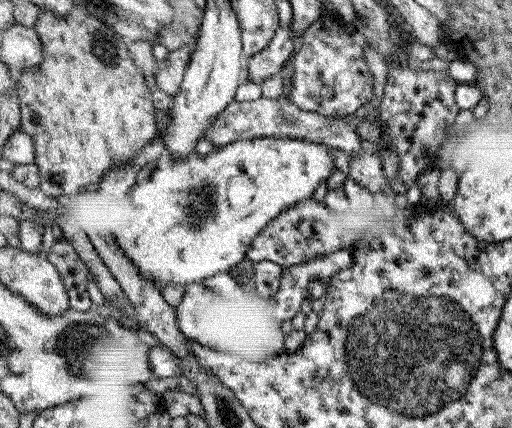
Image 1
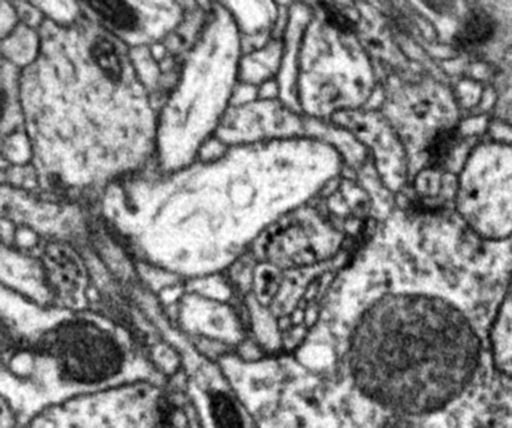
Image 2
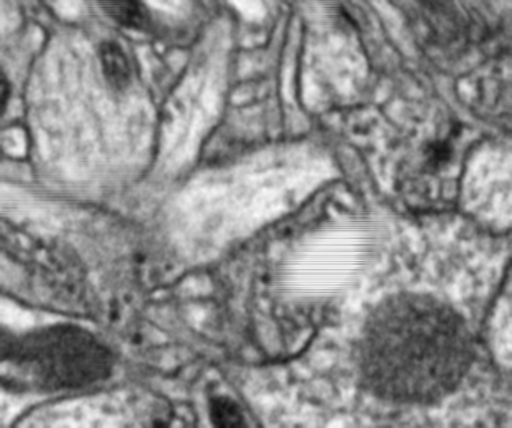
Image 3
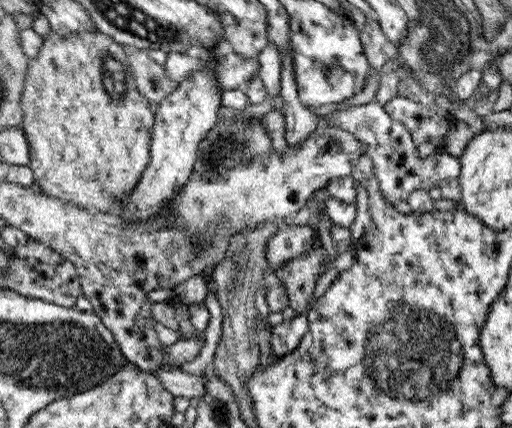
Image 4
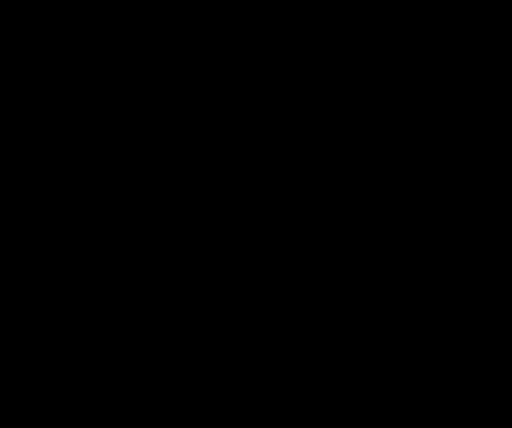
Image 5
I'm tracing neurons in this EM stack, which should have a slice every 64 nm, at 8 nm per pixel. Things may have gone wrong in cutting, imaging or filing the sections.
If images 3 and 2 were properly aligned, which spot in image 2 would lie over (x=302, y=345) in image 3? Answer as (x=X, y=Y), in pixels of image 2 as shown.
(x=296, y=341)

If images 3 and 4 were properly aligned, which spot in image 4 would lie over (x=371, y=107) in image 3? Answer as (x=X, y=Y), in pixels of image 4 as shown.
(x=374, y=105)

